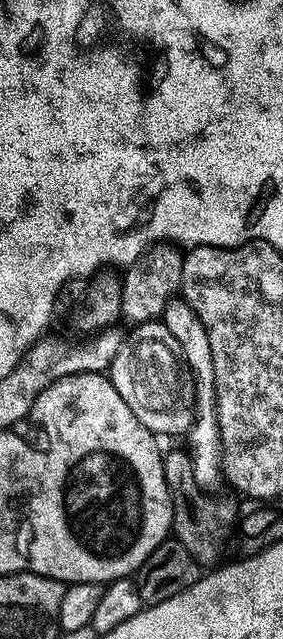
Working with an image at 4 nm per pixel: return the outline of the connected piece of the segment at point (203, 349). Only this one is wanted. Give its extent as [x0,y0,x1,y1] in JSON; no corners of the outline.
[163,297,223,488]

